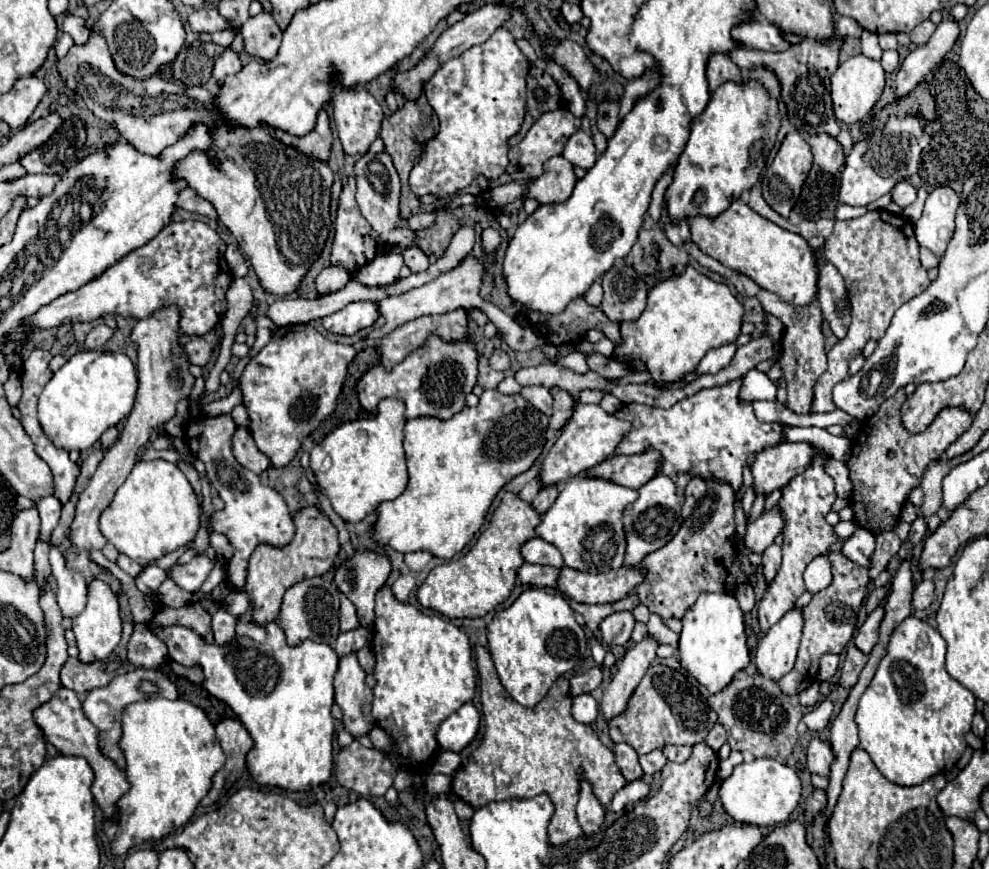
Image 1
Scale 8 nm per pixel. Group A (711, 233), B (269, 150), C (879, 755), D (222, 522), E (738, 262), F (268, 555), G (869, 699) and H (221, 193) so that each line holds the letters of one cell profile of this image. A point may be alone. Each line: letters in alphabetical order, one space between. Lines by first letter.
A E
B H
C G
D
F

